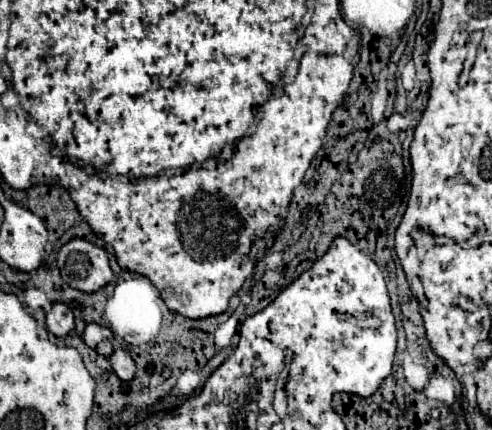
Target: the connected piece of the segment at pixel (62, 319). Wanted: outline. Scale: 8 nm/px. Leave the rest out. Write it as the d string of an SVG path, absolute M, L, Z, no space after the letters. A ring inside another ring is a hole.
M52 304L46 314L46 326L54 336L68 336L74 330L74 314L66 304Z

